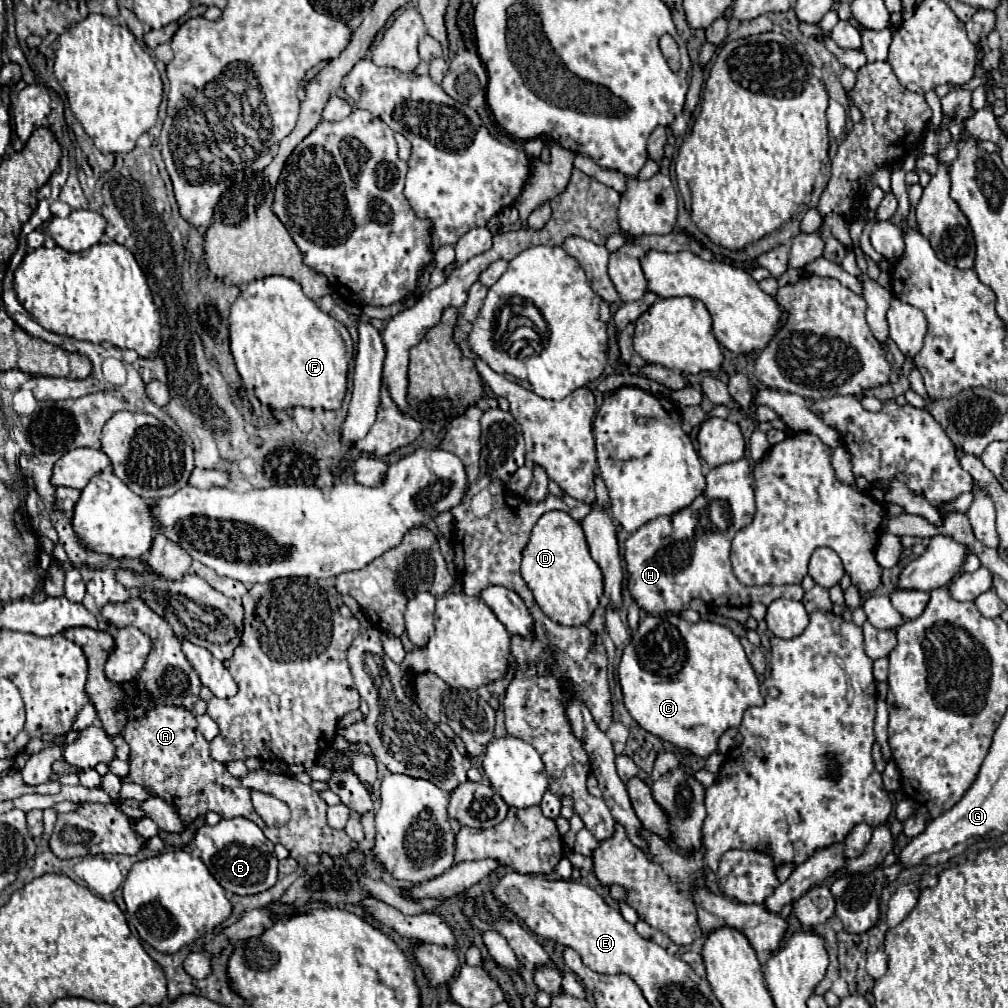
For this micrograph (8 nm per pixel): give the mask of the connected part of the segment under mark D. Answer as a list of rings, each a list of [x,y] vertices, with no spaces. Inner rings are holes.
[[[562,510],[540,516],[522,552],[522,578],[542,612],[558,624],[582,626],[590,620],[602,596],[602,572],[592,560],[580,522]]]

